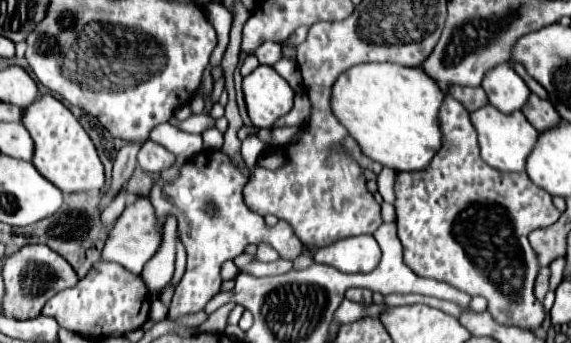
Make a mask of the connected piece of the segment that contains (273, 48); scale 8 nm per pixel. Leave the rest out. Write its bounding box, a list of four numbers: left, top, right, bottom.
[255,42,281,66]

